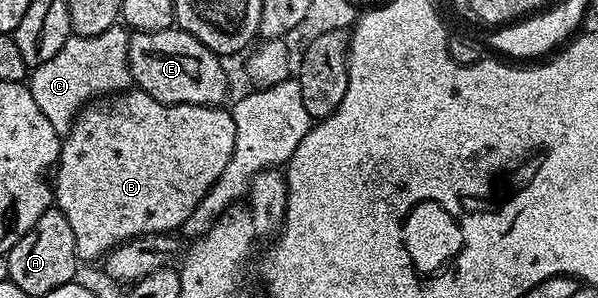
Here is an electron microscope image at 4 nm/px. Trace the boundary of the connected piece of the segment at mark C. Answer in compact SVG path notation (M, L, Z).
M121 24L107 28L105 35L99 38L71 36L67 44L63 44L63 48L59 48L59 52L55 52L55 56L47 60L47 64L32 67L27 85L31 96L35 96L35 104L39 104L39 112L43 112L47 120L51 120L51 128L58 132L68 131L94 100L130 89L127 56L129 36L130 31Z

